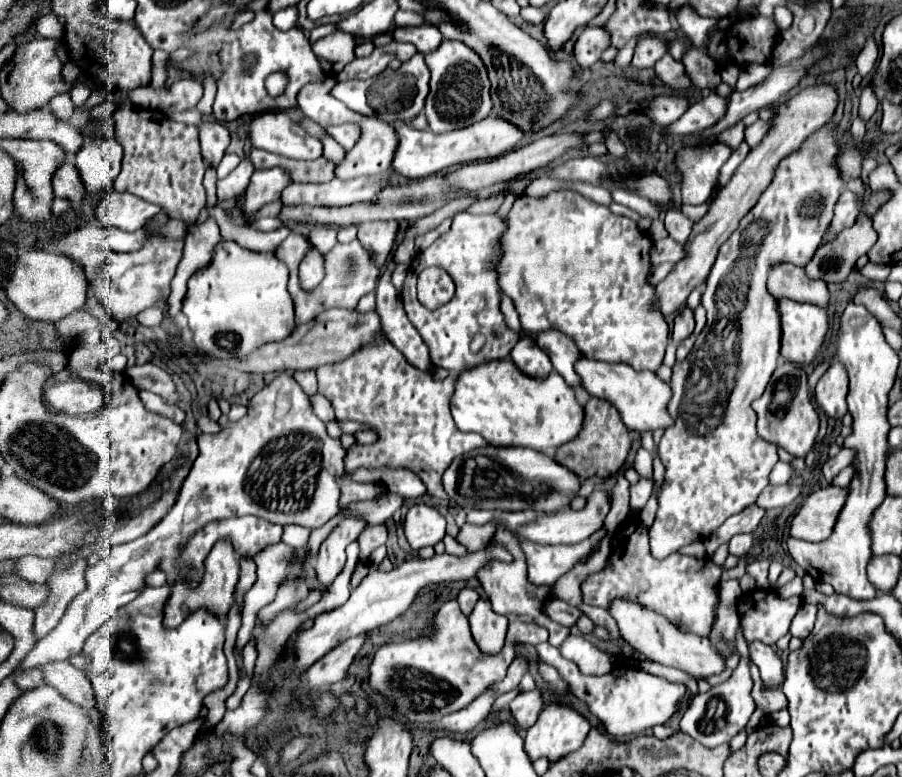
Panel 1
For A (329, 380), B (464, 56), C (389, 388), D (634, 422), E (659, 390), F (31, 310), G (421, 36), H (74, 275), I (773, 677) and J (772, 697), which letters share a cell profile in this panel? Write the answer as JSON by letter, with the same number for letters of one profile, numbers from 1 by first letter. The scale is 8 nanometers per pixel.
{"A":1,"B":2,"C":1,"D":3,"E":3,"F":4,"G":5,"H":4,"I":6,"J":7}

